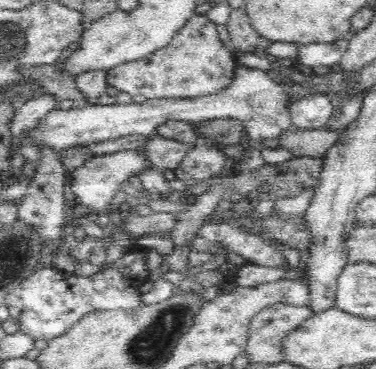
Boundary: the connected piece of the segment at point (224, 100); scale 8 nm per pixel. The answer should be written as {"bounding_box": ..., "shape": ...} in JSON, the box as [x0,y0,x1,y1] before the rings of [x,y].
{"bounding_box":[29,63,292,150],"shape":[[[240,63],[236,65],[233,84],[219,94],[197,98],[155,98],[148,99],[143,104],[131,102],[131,104],[115,104],[115,106],[86,105],[71,110],[56,109],[46,116],[48,121],[43,124],[40,132],[32,134],[31,129],[29,133],[33,141],[36,135],[36,138],[44,139],[44,142],[51,142],[58,150],[87,146],[132,134],[151,138],[162,124],[169,122],[195,124],[233,117],[245,121],[248,135],[259,144],[278,141],[278,138],[292,125],[290,112],[286,110],[286,91],[283,85],[274,82],[263,70],[247,68]]]}

